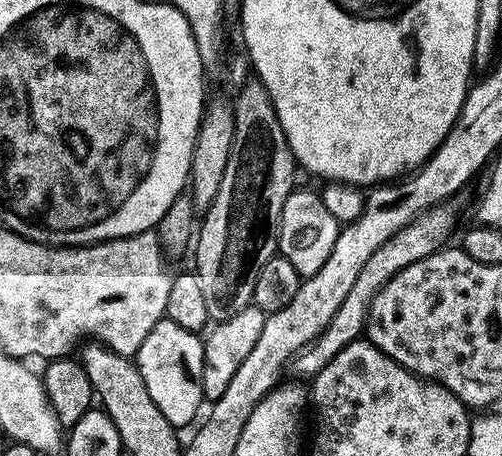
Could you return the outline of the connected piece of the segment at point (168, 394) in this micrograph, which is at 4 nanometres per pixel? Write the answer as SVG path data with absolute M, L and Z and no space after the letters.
M169 319L160 320L134 354L134 364L145 380L150 398L172 426L188 425L195 419L200 405L205 404L202 391L204 342L195 332L184 330Z

